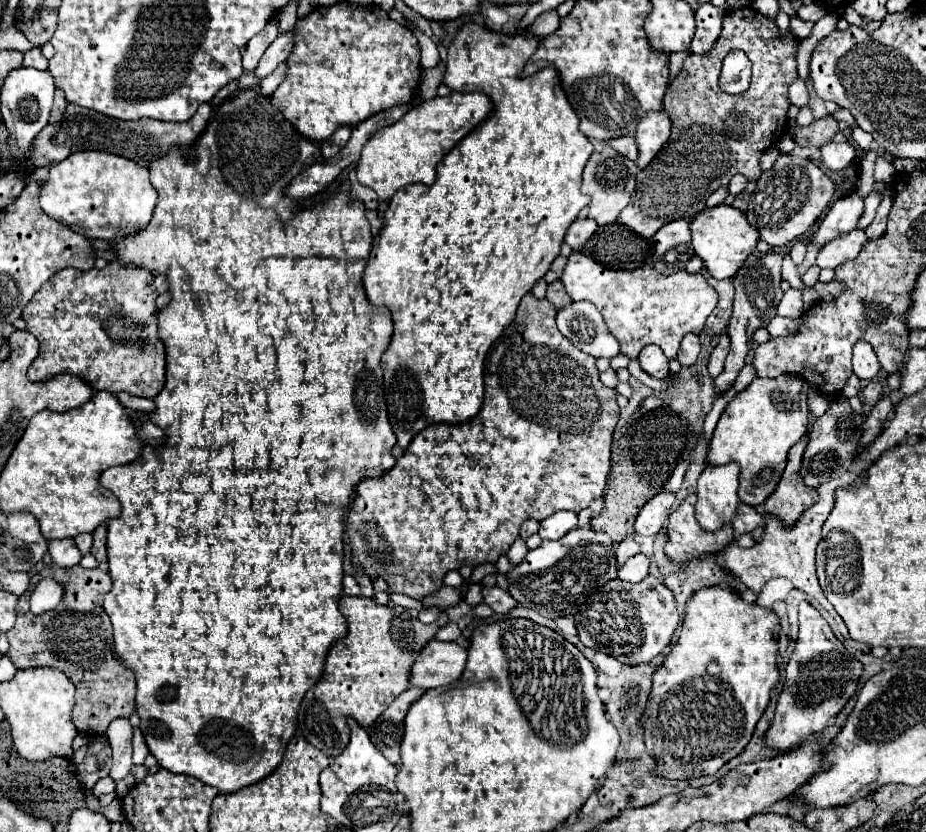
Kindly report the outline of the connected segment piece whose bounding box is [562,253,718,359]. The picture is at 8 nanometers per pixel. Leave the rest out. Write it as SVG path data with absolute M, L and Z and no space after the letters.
M572 253L568 257L568 265L562 273L562 283L566 281L566 291L572 297L572 301L590 301L598 307L598 311L604 315L606 325L610 327L610 333L618 339L620 351L626 353L630 359L636 359L642 347L654 343L658 345L668 359L676 359L680 341L686 333L700 335L704 329L704 323L708 315L714 311L718 303L716 291L706 283L702 273L690 275L688 271L678 271L674 275L660 275L654 267L642 265L634 271L620 271L620 269L606 269L594 259L590 259L584 253Z

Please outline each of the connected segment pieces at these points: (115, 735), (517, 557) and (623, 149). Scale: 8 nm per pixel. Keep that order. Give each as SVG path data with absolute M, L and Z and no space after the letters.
M114 719L106 731L106 737L112 747L110 777L114 781L120 781L132 767L132 725L128 723L128 719Z
M518 537L518 539L512 543L510 551L508 551L508 559L510 559L510 563L512 563L512 565L520 565L520 561L524 561L526 553L528 553L526 543L524 543L524 541Z
M624 135L624 137L616 137L616 139L608 139L606 145L610 145L612 149L616 149L618 153L622 153L624 157L636 161L638 159L638 147L632 135Z

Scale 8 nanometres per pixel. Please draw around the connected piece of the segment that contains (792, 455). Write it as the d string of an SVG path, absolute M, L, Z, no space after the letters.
M806 433L788 453L788 465L778 483L778 489L764 501L764 513L774 515L782 521L784 527L794 527L802 513L818 501L818 491L804 485L800 477L802 455L806 449L810 433Z

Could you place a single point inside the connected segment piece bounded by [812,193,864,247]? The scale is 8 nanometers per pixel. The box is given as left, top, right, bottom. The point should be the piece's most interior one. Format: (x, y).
(843, 217)

